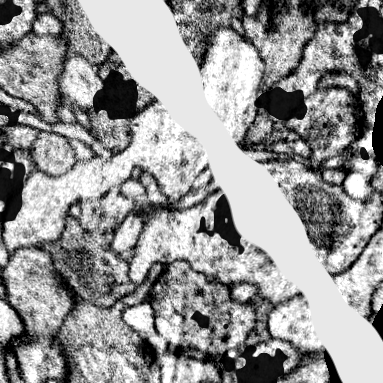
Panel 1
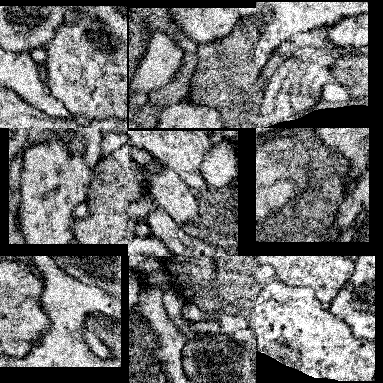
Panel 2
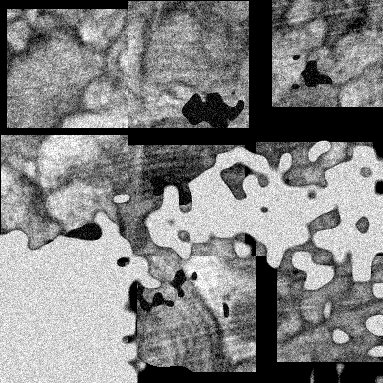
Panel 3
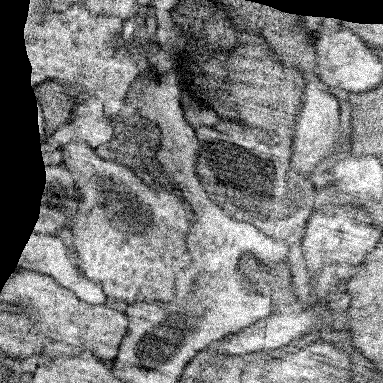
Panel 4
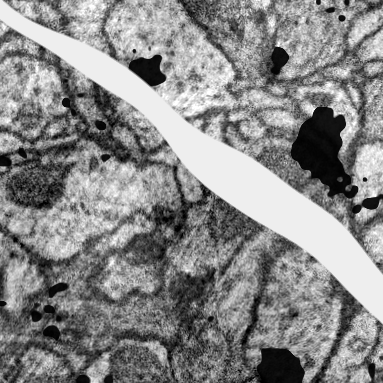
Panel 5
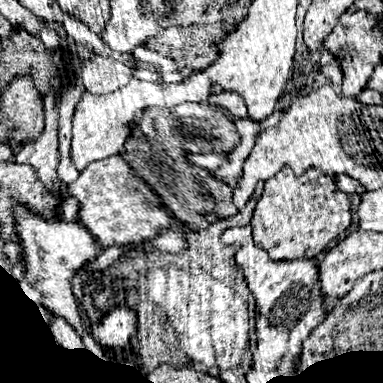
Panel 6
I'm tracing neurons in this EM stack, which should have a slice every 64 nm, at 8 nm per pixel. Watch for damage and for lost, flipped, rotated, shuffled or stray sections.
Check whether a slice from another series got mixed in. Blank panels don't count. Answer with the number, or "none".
none

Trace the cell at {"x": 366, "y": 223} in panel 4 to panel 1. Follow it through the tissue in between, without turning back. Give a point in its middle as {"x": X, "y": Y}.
{"x": 37, "y": 291}

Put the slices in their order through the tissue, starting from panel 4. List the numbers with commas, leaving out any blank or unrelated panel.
4, 2, 3, 6, 1, 5

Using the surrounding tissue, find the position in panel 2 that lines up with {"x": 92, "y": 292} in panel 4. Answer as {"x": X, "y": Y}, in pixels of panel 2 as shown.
{"x": 54, "y": 105}

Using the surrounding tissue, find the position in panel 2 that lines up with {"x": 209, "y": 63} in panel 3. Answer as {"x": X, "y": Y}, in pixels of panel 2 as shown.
{"x": 209, "y": 282}

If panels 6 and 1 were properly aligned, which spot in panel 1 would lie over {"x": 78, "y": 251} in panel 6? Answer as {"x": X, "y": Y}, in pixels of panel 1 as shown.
{"x": 14, "y": 329}

